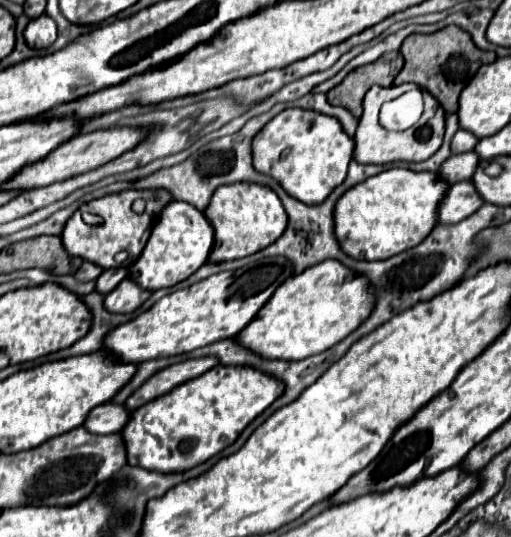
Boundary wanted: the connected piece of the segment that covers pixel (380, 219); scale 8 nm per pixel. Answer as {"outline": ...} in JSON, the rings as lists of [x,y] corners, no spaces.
{"outline":[[[392,167],[388,171],[382,171],[374,177],[368,177],[366,181],[354,185],[348,189],[334,205],[334,237],[340,243],[340,249],[348,253],[352,259],[362,259],[362,261],[378,261],[378,259],[388,259],[392,255],[398,255],[416,243],[420,243],[436,225],[436,211],[438,203],[444,197],[444,191],[448,185],[444,179],[438,177],[438,173],[416,173],[410,169],[402,167]]]}

